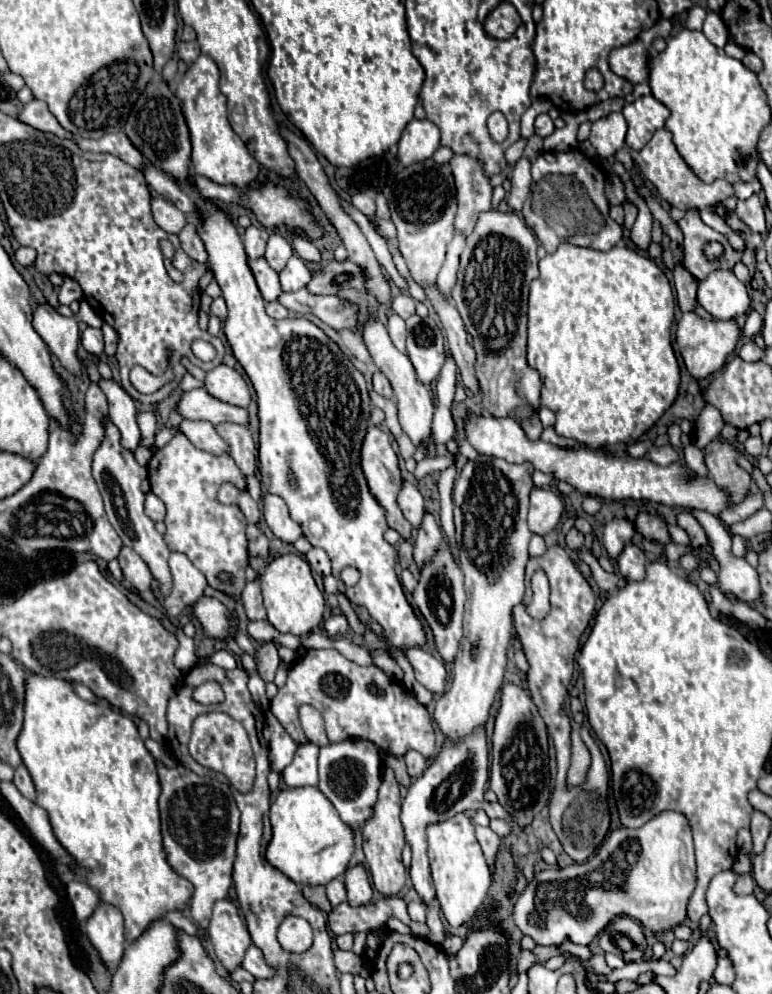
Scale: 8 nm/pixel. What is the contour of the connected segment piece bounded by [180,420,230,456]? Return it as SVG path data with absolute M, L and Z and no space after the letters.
M182 420L180 430L200 450L206 450L206 452L216 454L216 456L220 456L222 452L230 452L228 444L216 434L216 430L214 430L214 426L210 422L204 422L204 420L198 420L198 422Z

